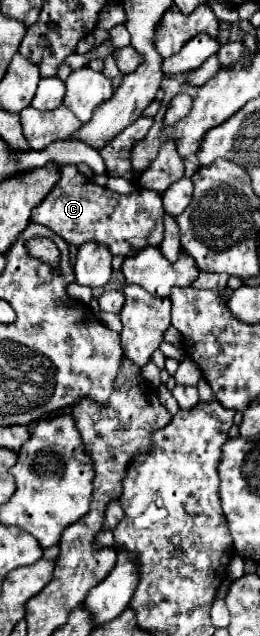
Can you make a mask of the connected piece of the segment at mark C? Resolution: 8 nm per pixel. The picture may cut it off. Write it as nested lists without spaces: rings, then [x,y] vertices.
[[[76,165],[60,167],[60,181],[54,189],[32,209],[32,223],[46,225],[60,235],[68,245],[80,247],[84,243],[100,243],[110,249],[112,255],[130,257],[146,247],[158,247],[164,237],[164,209],[160,205],[160,193],[148,193],[136,189],[130,195],[114,193],[108,187],[94,185],[84,177]]]

